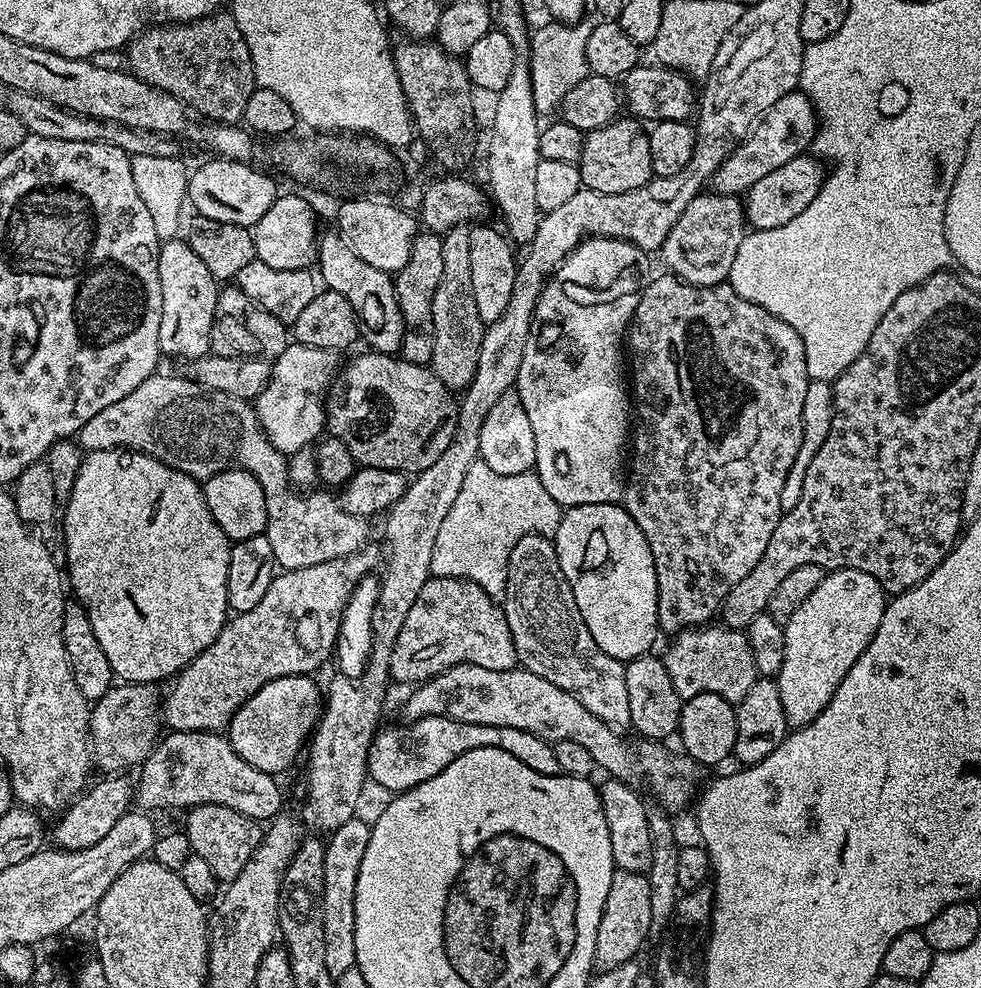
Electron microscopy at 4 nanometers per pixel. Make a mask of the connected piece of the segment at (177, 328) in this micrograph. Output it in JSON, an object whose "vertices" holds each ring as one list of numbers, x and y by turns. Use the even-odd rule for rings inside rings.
{"vertices":[[187,239,163,241,158,254,158,278,162,281,162,326,158,326,160,351,165,357,181,356,191,362,209,355,216,317,218,282,194,254]]}

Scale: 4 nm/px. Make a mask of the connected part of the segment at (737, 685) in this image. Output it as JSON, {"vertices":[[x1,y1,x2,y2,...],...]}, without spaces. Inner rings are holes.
{"vertices":[[712,627,685,628,671,637,672,645,662,652,666,674,670,674,670,682,674,682,674,690,678,690,681,701,698,694,718,694,738,702,746,698,746,690,758,679,747,635,738,628]]}

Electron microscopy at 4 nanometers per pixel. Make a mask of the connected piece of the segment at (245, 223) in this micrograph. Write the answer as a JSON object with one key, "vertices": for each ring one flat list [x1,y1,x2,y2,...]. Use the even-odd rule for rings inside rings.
{"vertices":[[208,158,205,164,198,165,193,172,191,169,187,203,196,207,195,215,214,218,214,222,230,222,230,226,251,229,258,218,262,218,262,214,270,210,278,195,275,182,266,173,259,172,252,166,242,160]]}

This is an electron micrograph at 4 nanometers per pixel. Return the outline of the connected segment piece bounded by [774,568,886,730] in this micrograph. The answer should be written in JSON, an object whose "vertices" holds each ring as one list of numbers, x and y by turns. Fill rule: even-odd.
{"vertices":[[837,568,829,571,810,598,790,614,784,623,786,658,782,658,782,670,774,678,789,729,804,728,826,710,850,666,862,658,878,634,885,603,884,588,873,576,862,574,862,570]]}

